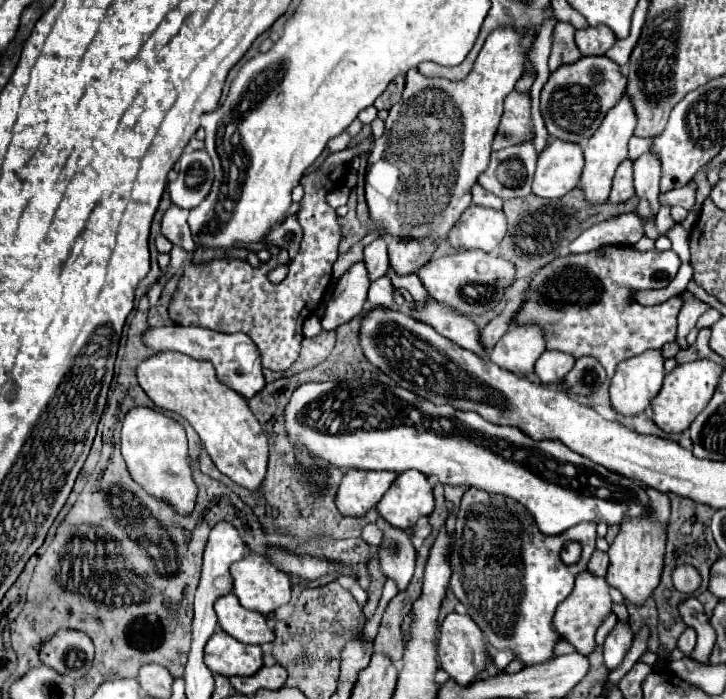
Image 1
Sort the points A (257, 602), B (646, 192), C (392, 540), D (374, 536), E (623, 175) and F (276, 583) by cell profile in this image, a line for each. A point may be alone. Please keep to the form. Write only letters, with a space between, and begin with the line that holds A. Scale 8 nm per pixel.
A F
B
C
D
E

